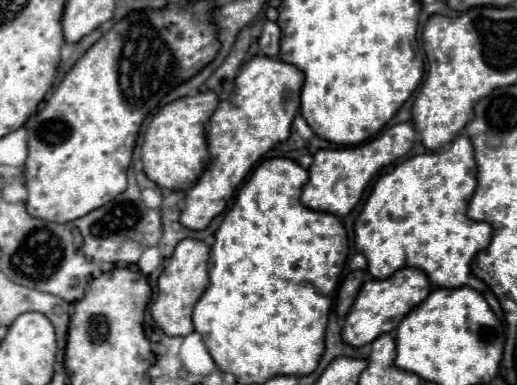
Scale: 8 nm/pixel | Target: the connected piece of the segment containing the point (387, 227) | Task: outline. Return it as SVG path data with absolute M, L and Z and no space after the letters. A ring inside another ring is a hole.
M456 136L456 138L454 138L454 142L452 142L450 146L446 146L444 150L438 150L438 152L426 152L426 154L420 154L420 156L414 156L414 158L408 158L408 160L400 162L398 166L394 166L394 170L392 170L392 172L382 174L382 176L376 180L376 184L374 184L374 188L372 188L370 198L366 200L366 204L364 204L362 212L360 212L360 216L358 216L358 218L356 218L356 222L354 222L356 250L358 250L360 254L364 254L364 256L366 256L370 276L372 276L372 278L388 278L390 274L394 274L394 272L396 272L396 270L400 270L400 268L418 268L418 270L422 270L422 272L430 278L430 282L432 282L436 288L442 288L442 286L450 286L450 288L456 288L456 286L470 286L472 290L486 292L486 290L488 290L488 286L472 274L470 264L472 264L474 256L476 256L480 250L488 248L490 238L492 238L492 226L490 226L488 222L474 222L474 220L470 220L470 218L466 216L468 202L470 202L472 194L474 194L474 188L476 188L476 164L474 164L474 150L472 150L472 144L470 144L470 140L468 140L466 136Z

